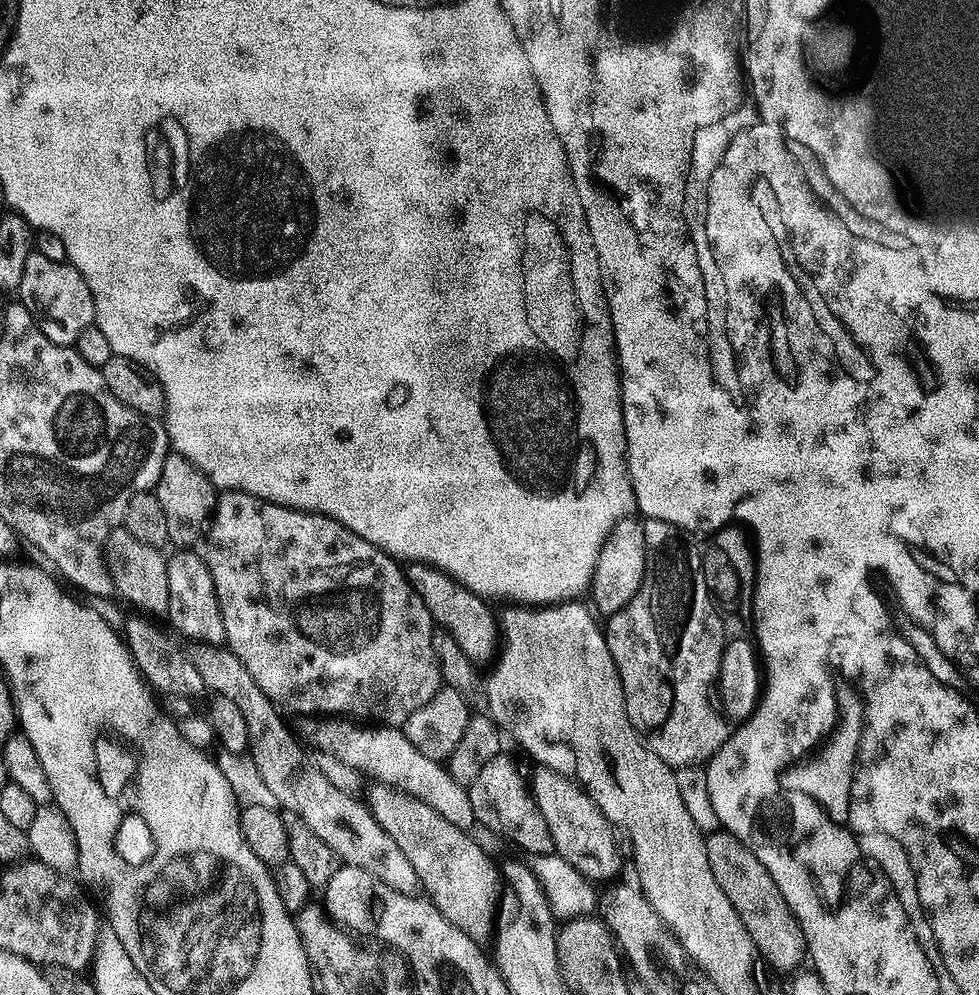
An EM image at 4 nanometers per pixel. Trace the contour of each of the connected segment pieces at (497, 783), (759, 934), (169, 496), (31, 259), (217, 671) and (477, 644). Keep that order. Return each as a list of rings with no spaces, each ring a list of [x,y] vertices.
[[[507,754],[490,758],[486,766],[482,766],[478,778],[467,785],[470,807],[474,810],[474,818],[479,827],[509,840],[516,848],[528,852],[529,857],[550,856],[555,853],[554,838],[550,838],[550,826],[546,826],[546,818],[542,818],[542,810],[538,810],[536,799],[532,797],[529,785],[516,773],[512,760]]]
[[[729,832],[707,833],[704,845],[706,858],[710,858],[710,874],[714,874],[714,882],[722,886],[722,894],[730,898],[730,906],[738,910],[738,918],[742,918],[742,926],[746,926],[746,934],[750,934],[750,942],[754,942],[759,959],[780,972],[791,973],[799,969],[803,965],[800,963],[805,963],[808,950],[802,926],[798,926],[798,918],[794,918],[790,906],[786,906],[786,898],[782,898],[782,890],[778,890],[766,866],[762,866],[749,848]]]
[[[172,450],[162,462],[162,474],[154,491],[166,513],[166,526],[170,529],[171,543],[184,550],[199,545],[209,527],[218,495],[218,489],[210,482],[210,478],[206,478],[206,474],[202,474],[202,470],[198,470],[198,466],[190,462],[190,458]]]
[[[35,250],[26,258],[18,300],[26,306],[26,310],[30,310],[42,334],[46,334],[50,342],[65,346],[75,345],[78,334],[93,327],[96,319],[96,307],[90,294],[90,286],[86,286],[86,278],[82,278],[79,270],[67,262],[50,262],[50,258]]]
[[[196,646],[193,649],[190,655],[198,674],[202,674],[205,689],[209,693],[217,692],[215,695],[219,699],[234,702],[234,706],[242,710],[242,718],[246,718],[250,733],[247,753],[277,798],[279,807],[285,812],[298,814],[344,864],[358,866],[374,874],[378,882],[386,882],[386,886],[390,886],[390,890],[398,890],[398,894],[420,896],[422,889],[418,873],[406,859],[405,852],[395,844],[390,834],[386,834],[386,830],[382,830],[382,826],[378,826],[374,814],[359,795],[351,796],[346,794],[346,790],[337,790],[312,765],[309,753],[304,753],[303,746],[298,744],[280,716],[276,702],[258,686],[240,659],[226,646]]]
[[[409,563],[404,568],[404,577],[420,595],[422,602],[426,602],[426,610],[430,610],[433,621],[454,634],[466,658],[470,658],[478,666],[484,665],[486,658],[495,653],[498,642],[498,620],[494,612],[492,616],[491,610],[488,609],[489,601],[474,594],[466,586],[462,586],[462,582],[458,582],[441,568],[435,568],[433,564]]]

